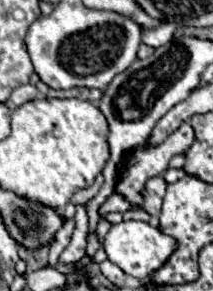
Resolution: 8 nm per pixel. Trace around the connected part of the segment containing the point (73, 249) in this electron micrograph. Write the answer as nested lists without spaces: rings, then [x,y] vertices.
[[[85,205],[77,207],[77,213],[75,213],[73,221],[75,221],[75,231],[73,231],[71,243],[63,251],[59,263],[77,263],[85,257],[85,237],[87,237],[87,221],[89,221]]]

